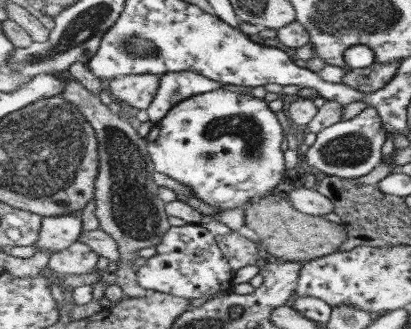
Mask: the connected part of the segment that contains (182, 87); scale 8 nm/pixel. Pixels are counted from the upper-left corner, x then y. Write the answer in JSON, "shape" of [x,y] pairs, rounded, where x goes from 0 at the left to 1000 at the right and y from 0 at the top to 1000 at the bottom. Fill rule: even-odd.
{"shape":[[[436,216],[397,228],[392,271],[360,331],[365,362],[382,380],[421,325],[474,289],[540,271],[545,255],[474,216]]]}

